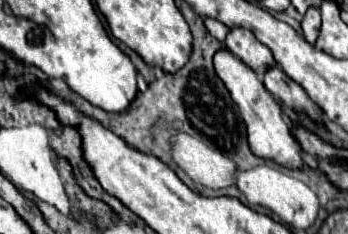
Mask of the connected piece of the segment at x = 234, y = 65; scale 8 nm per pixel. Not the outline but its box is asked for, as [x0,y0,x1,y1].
[214,50,304,170]

